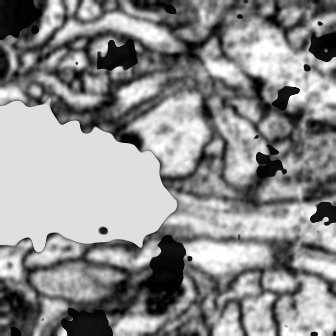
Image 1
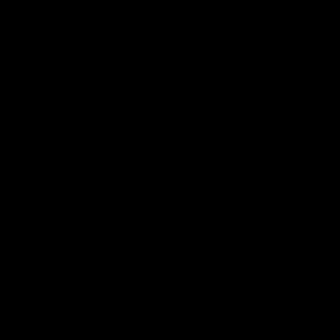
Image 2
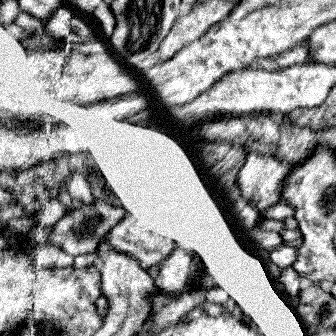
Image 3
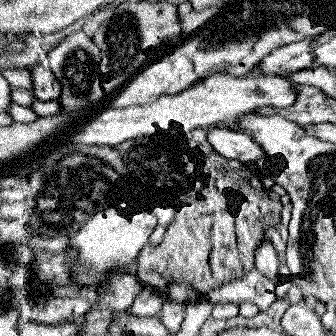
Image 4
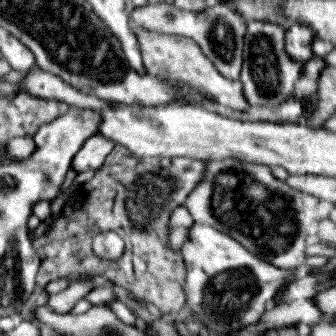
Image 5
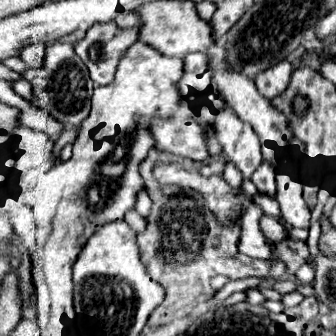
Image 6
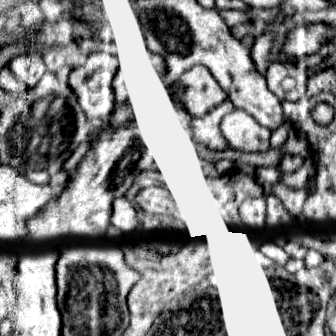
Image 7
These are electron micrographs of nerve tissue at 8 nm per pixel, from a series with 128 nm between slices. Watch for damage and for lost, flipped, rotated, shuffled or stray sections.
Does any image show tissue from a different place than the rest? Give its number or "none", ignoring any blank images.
none

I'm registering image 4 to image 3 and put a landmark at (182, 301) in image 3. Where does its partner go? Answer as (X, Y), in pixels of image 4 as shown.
(162, 291)

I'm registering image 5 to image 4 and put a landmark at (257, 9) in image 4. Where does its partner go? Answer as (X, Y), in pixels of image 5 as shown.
(67, 22)

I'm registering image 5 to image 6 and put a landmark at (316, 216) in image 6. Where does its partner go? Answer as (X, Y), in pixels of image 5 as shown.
(19, 207)

